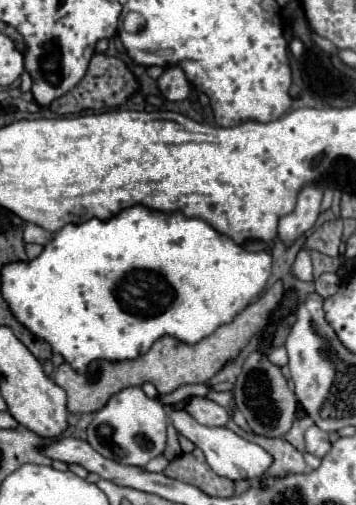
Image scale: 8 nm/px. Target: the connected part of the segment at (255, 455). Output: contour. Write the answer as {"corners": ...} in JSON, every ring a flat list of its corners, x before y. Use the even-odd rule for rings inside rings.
{"corners":[[165,405,165,411,167,411,171,423,175,425,175,429,177,429,181,435,185,435,187,439,191,439,197,447,203,449,209,467,211,467,219,477,225,477,225,479,231,479,231,481,251,479,251,481,257,481,259,485,263,485,263,479,267,477,265,471,267,471,267,469,271,467,271,463,273,463,273,457,271,457,263,447,259,447,257,443,247,441,245,437,237,435,237,433,231,431,229,427,207,427,207,425,201,425,201,423,197,423,187,411,175,411,175,409,169,407,169,405]]}

